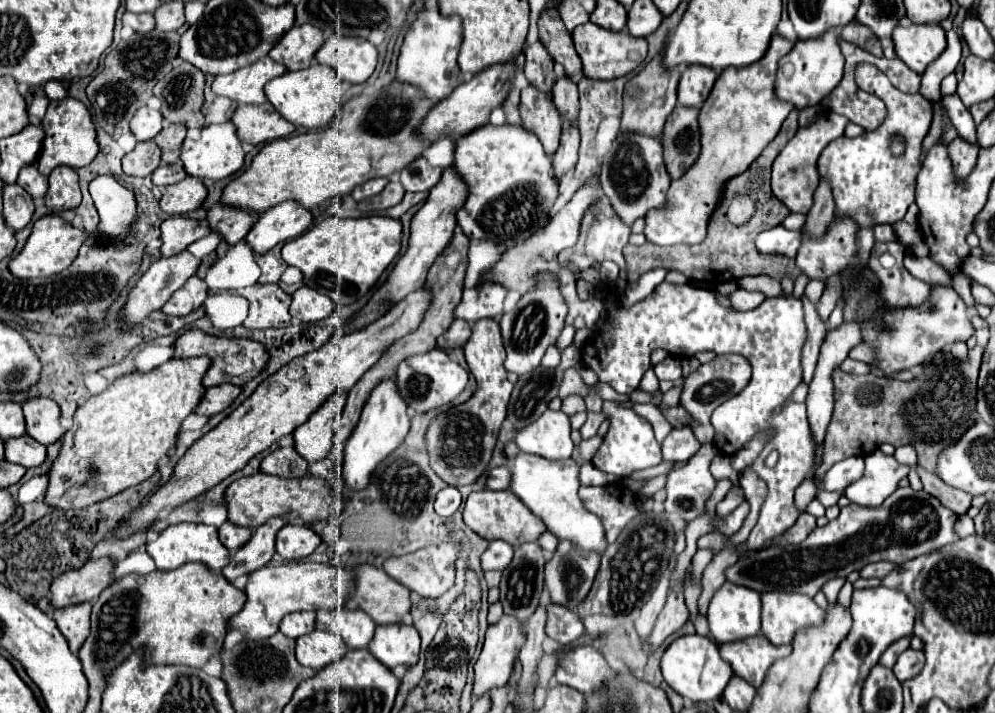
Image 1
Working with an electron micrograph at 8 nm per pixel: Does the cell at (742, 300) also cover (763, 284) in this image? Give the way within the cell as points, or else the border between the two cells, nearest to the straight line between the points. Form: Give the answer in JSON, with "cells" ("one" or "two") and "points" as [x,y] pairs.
{"cells":"two","points":[[739,288],[745,289],[745,291],[763,293],[763,295],[766,295],[766,298]]}

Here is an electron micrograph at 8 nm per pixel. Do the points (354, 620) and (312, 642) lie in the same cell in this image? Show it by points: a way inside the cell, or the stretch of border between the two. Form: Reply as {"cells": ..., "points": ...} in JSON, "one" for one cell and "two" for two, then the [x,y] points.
{"cells":"two","points":[[316,628],[320,630],[330,631],[331,633],[334,633],[335,635],[339,635],[339,637],[342,637],[348,650]]}

